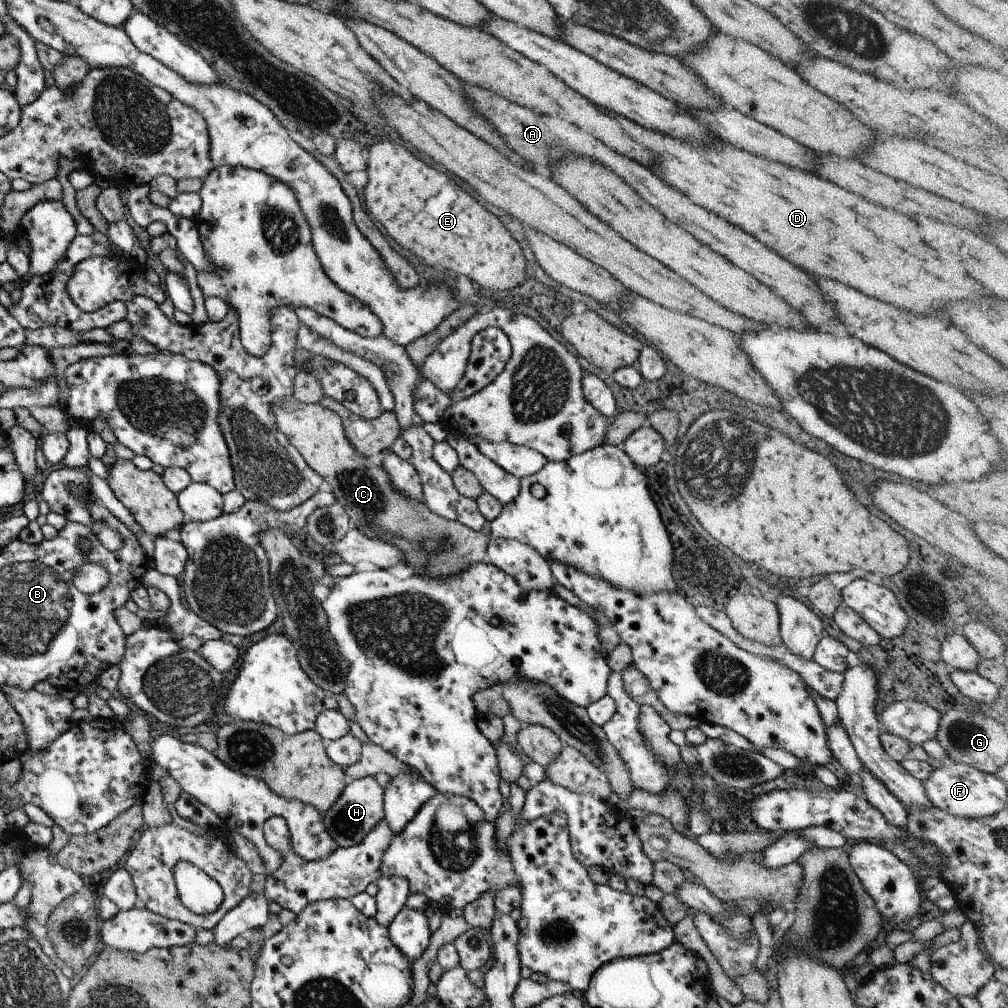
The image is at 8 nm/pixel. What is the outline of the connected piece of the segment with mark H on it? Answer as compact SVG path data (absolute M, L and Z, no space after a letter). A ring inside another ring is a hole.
M373 776L350 781L343 788L337 801L322 814L323 826L329 838L335 842L336 847L351 847L359 844L365 834L382 819L383 814L383 789Z

